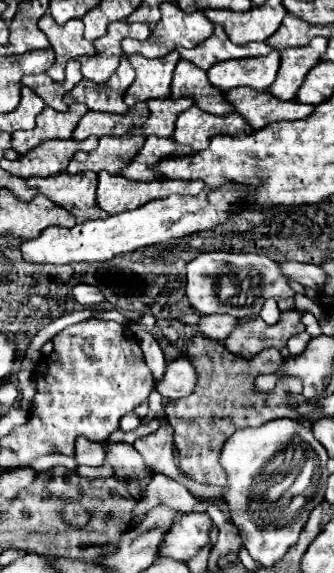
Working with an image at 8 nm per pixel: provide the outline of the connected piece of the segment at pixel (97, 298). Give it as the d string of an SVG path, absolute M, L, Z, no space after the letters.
M80 283L72 289L72 293L74 293L74 299L84 307L98 307L104 301L104 295L96 285Z

